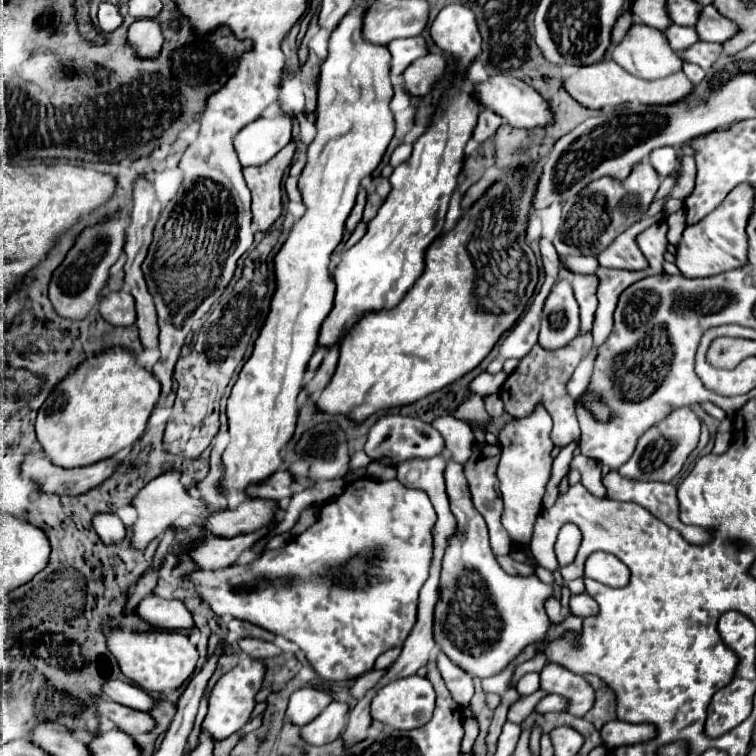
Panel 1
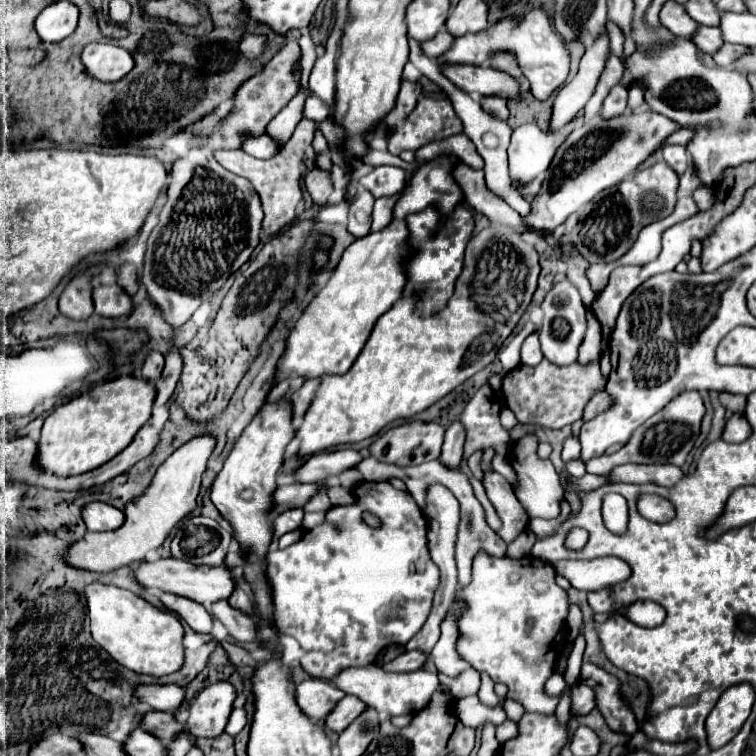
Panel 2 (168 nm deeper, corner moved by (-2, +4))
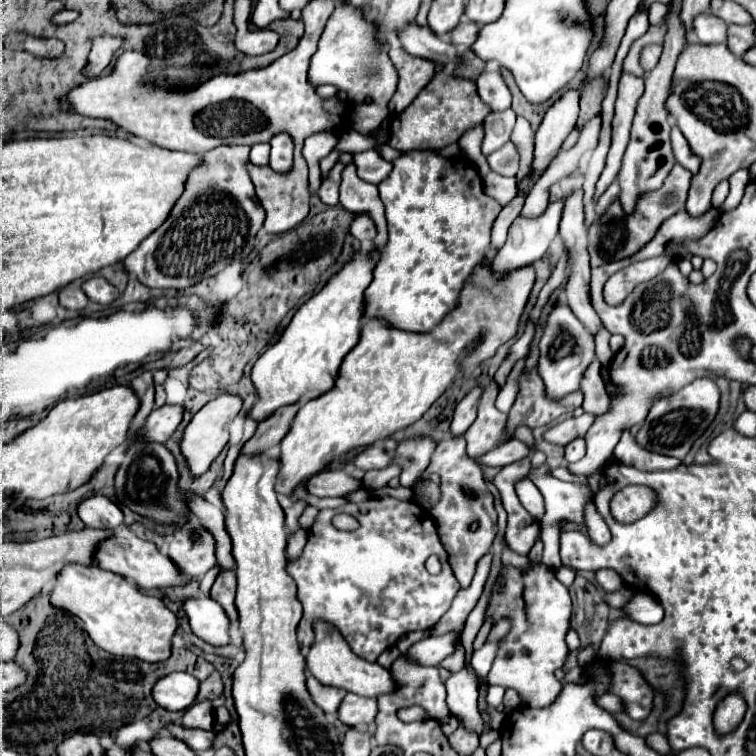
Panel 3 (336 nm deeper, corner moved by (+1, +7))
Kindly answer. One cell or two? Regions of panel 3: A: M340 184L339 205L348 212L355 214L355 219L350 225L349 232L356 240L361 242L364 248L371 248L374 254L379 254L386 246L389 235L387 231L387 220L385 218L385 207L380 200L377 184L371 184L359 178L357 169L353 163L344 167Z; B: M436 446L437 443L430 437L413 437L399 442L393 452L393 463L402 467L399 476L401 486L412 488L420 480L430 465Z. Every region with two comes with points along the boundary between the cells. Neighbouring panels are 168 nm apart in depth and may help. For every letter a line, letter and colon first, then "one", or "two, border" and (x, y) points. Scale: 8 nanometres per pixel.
A: two, border (355, 215), (357, 213), (366, 214), (375, 225), (376, 234), (369, 245), (370, 247)
B: one

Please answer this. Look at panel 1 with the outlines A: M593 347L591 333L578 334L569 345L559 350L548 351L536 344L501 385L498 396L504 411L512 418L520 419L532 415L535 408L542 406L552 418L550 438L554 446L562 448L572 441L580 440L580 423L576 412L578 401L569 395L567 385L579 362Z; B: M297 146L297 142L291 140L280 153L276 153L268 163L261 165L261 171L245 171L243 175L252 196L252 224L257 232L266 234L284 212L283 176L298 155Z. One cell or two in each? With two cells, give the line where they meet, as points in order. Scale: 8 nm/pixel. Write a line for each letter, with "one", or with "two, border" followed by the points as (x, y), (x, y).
A: one
B: one

